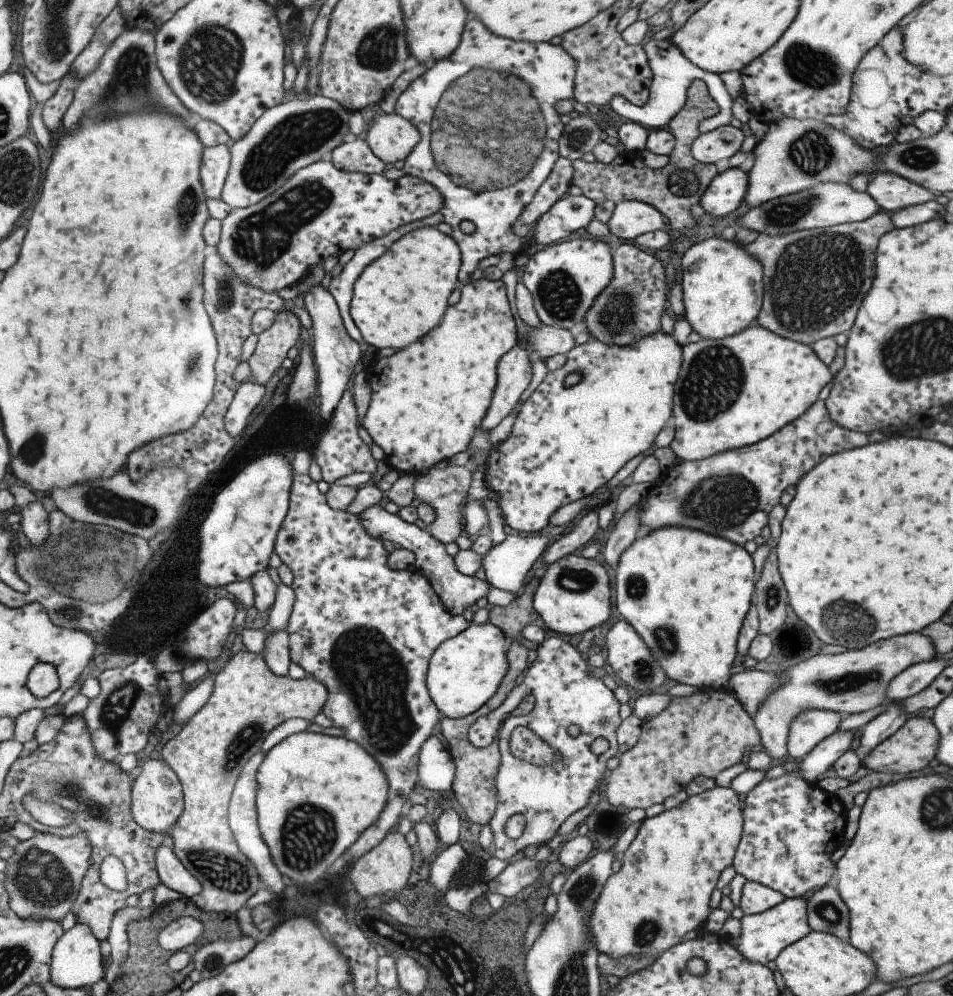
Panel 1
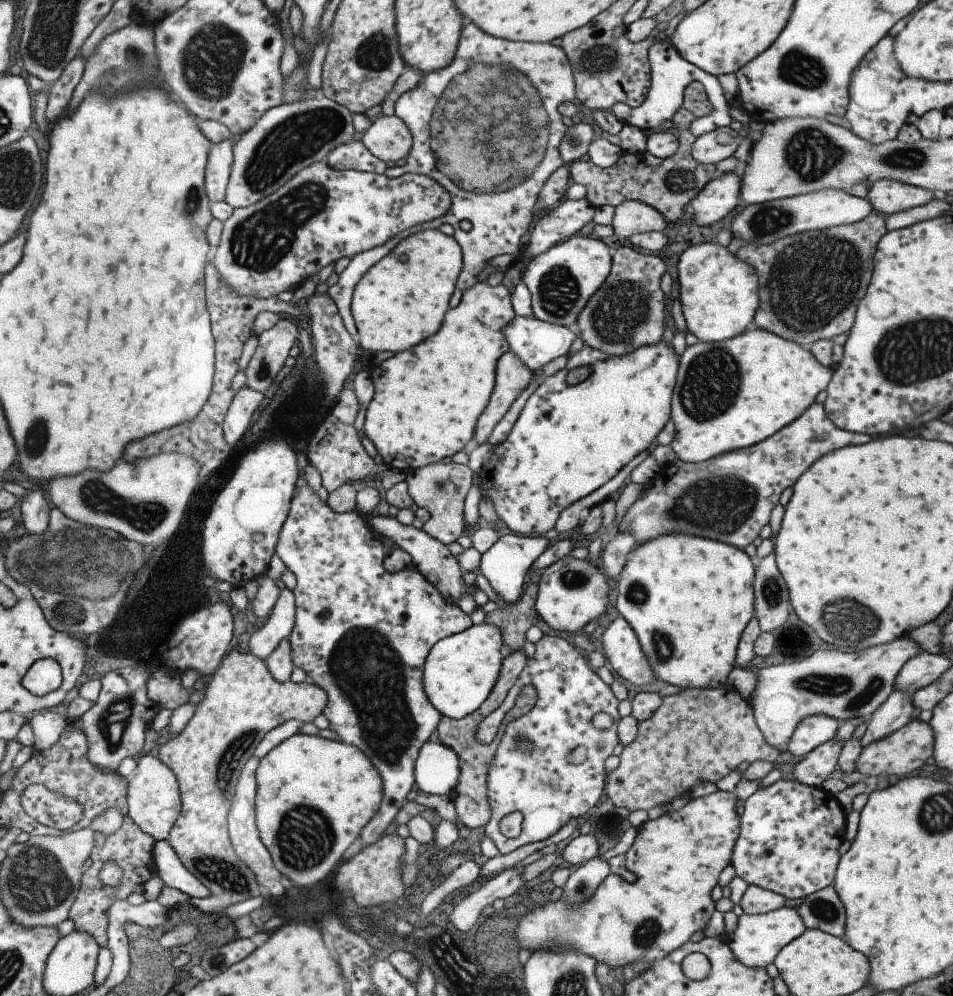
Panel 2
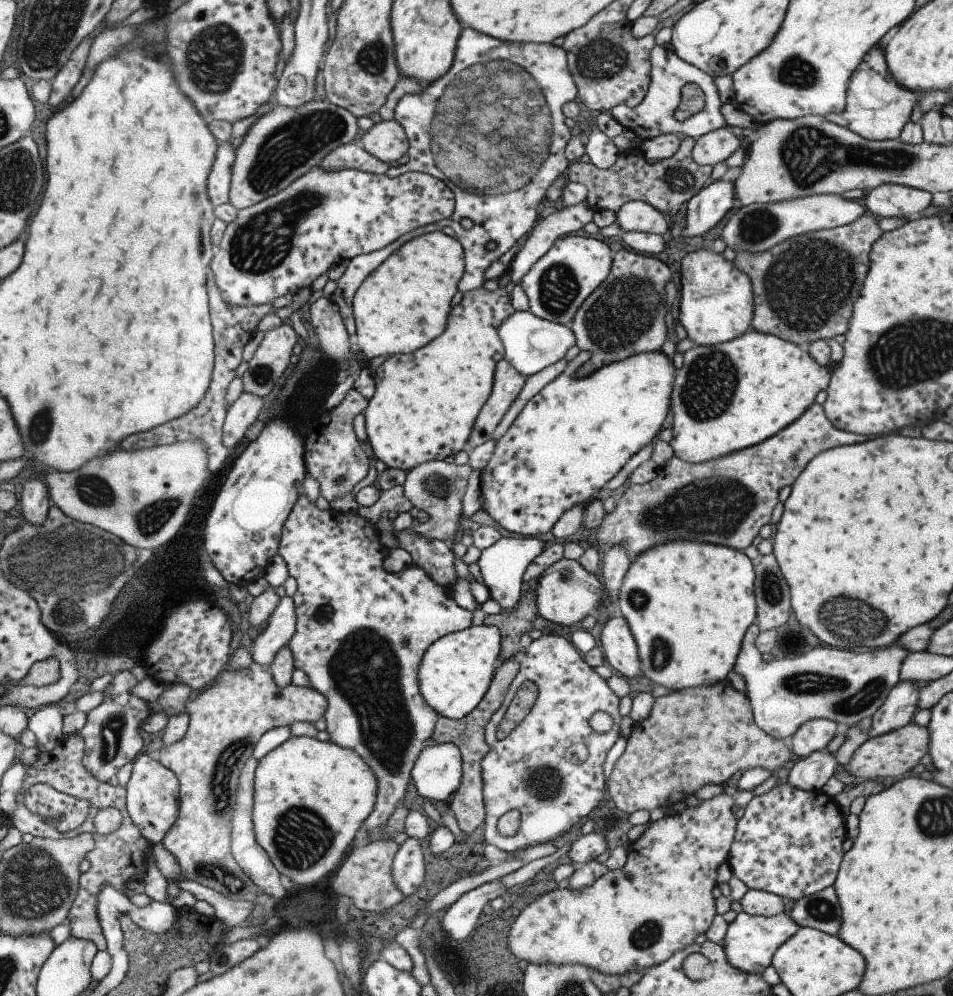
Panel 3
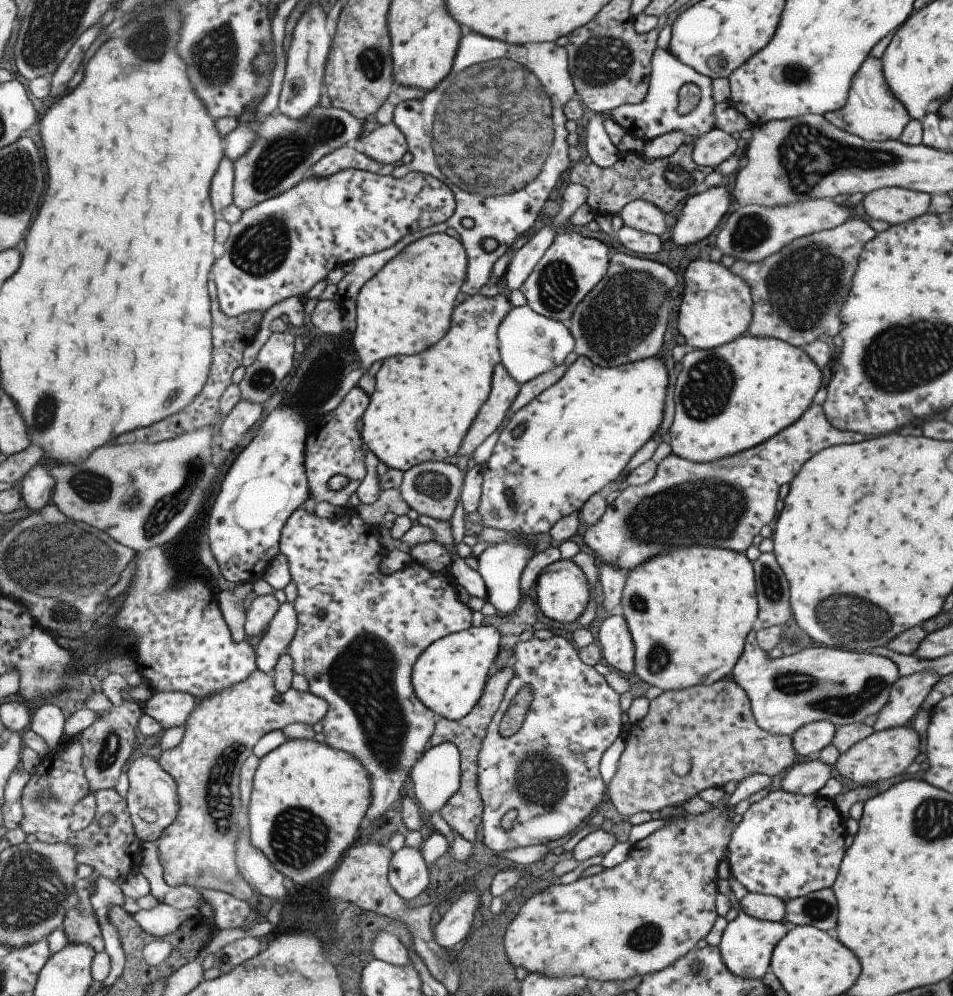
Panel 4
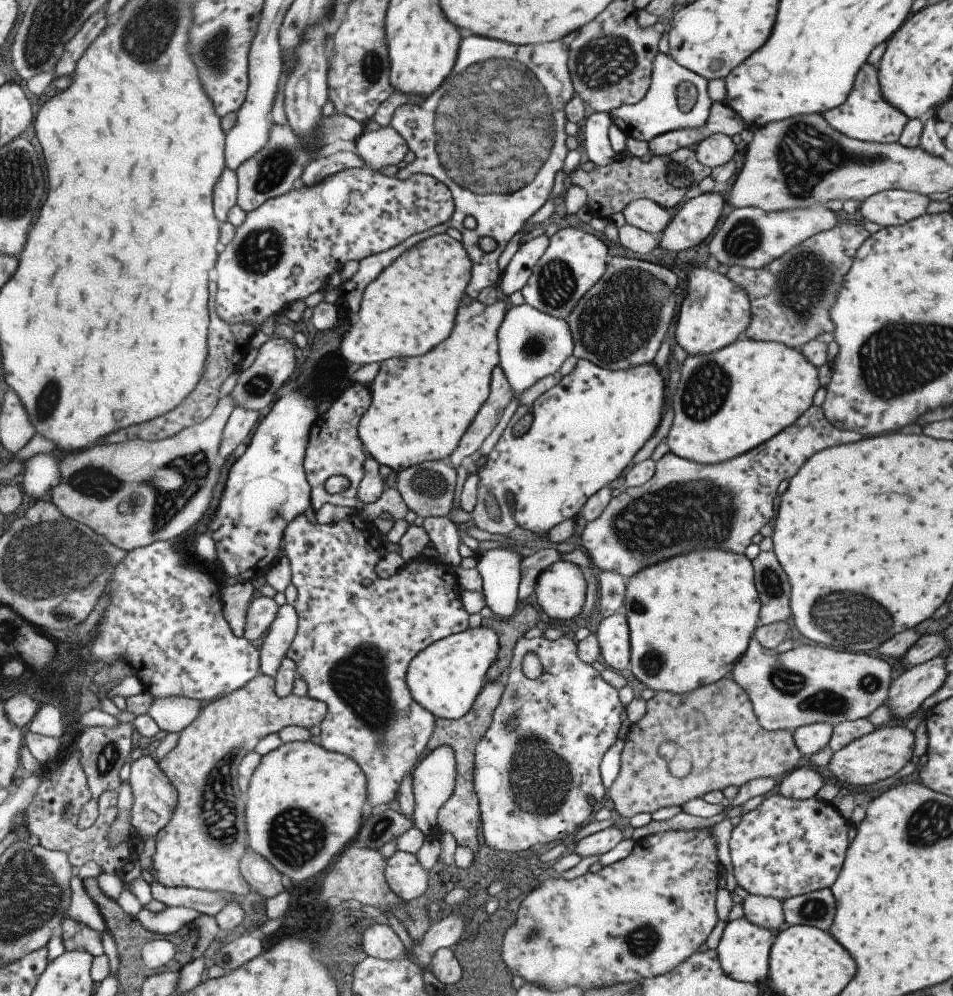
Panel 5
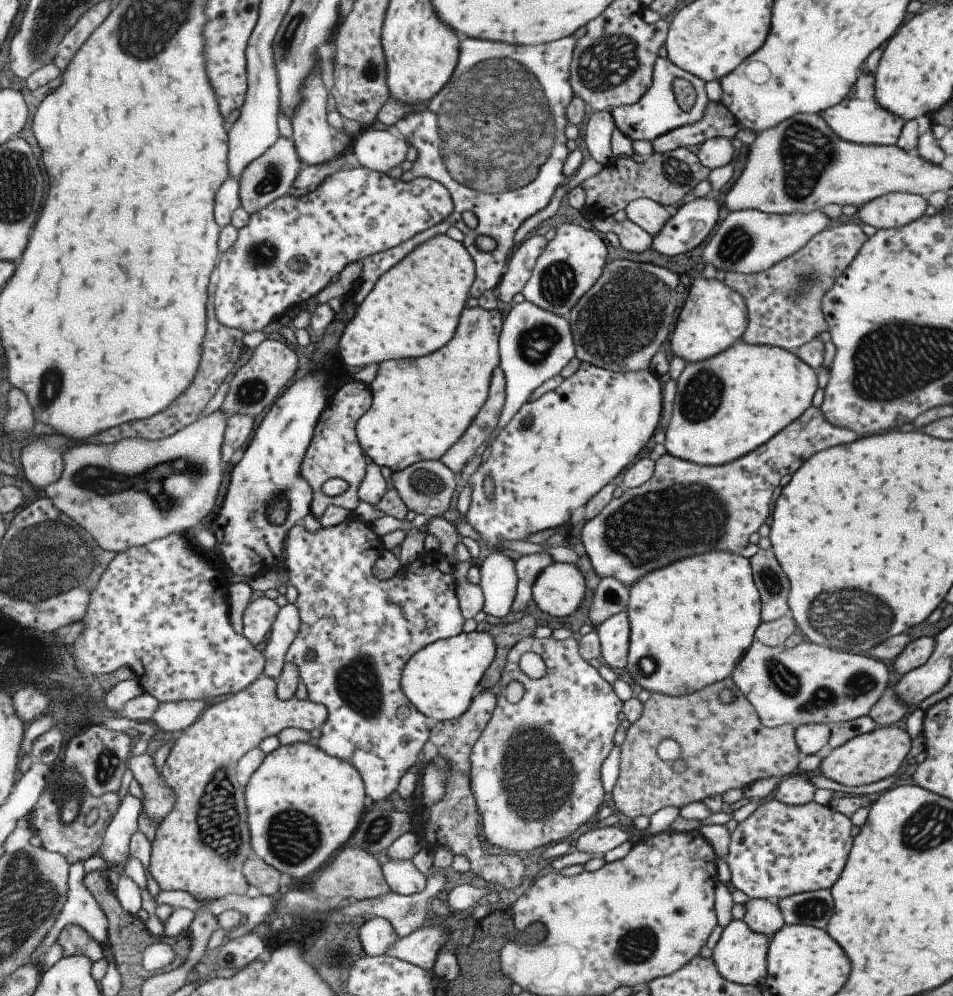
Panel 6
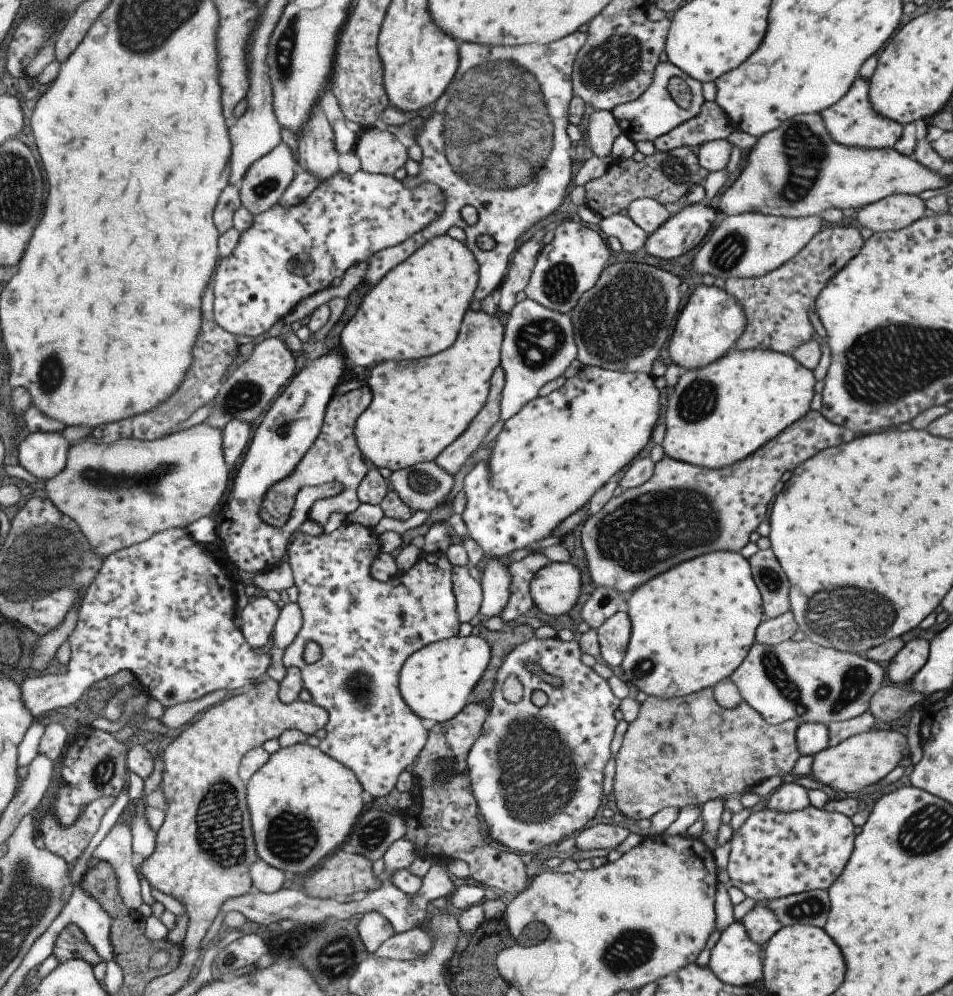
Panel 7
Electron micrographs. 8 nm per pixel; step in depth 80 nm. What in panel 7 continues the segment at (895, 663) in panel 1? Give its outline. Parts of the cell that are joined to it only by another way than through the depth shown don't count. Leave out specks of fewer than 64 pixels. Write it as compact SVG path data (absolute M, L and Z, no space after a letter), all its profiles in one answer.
M789 639L776 645L754 642L729 679L737 687L742 700L758 712L767 724L778 725L791 719L797 724L821 723L827 726L830 722L846 721L867 711L871 696L883 684L885 677L886 672L879 663L862 654L837 652L811 644L809 640L793 642Z

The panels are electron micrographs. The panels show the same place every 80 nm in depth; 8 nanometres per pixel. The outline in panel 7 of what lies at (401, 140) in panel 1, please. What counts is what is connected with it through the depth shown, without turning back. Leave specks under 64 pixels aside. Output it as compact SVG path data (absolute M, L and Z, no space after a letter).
M382 126L366 129L353 152L361 160L361 168L370 173L393 176L409 160L407 146Z

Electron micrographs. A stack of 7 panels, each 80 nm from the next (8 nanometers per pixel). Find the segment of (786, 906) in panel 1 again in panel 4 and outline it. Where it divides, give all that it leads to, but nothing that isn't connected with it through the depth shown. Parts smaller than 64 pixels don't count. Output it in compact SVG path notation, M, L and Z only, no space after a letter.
M739 911L737 917L726 925L717 946L723 966L727 968L728 972L739 976L739 978L747 980L761 979L769 971L771 952L775 948L775 944L783 936L786 936L792 927L785 922L755 920L755 918L746 916L743 912Z

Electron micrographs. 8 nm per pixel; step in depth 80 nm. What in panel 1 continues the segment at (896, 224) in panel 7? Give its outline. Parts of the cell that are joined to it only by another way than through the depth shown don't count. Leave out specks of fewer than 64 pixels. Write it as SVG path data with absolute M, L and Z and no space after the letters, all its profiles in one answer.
M883 171L874 174L873 180L867 184L866 192L869 198L879 206L880 211L889 214L907 206L933 201L935 198L931 191L901 176Z

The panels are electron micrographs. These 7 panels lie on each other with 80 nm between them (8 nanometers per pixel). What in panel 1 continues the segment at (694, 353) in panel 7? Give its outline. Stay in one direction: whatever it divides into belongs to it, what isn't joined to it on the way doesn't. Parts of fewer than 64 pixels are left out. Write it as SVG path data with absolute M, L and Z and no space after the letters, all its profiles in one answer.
M723 238L693 244L681 257L681 292L685 322L702 339L721 340L754 324L761 307L762 270L743 246Z

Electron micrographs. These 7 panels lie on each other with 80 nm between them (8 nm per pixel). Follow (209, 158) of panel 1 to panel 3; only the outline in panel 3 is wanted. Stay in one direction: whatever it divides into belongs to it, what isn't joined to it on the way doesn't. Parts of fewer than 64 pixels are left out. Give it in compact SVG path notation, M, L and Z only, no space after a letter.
M231 141L221 143L215 158L215 166L211 170L208 188L210 200L214 207L230 203L233 168L236 162L236 150Z

